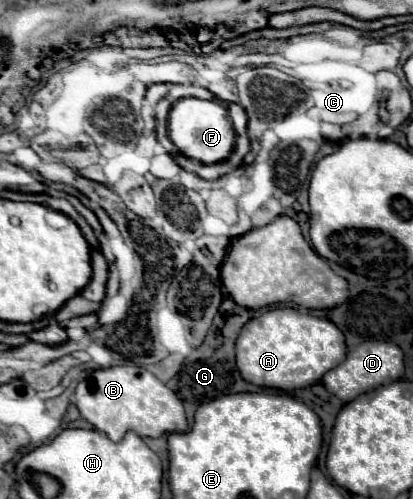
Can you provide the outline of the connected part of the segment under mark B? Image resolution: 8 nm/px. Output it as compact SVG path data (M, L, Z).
M113 366L95 370L77 384L75 406L95 430L105 432L113 442L119 442L129 430L149 438L187 430L185 410L177 394L141 366Z

